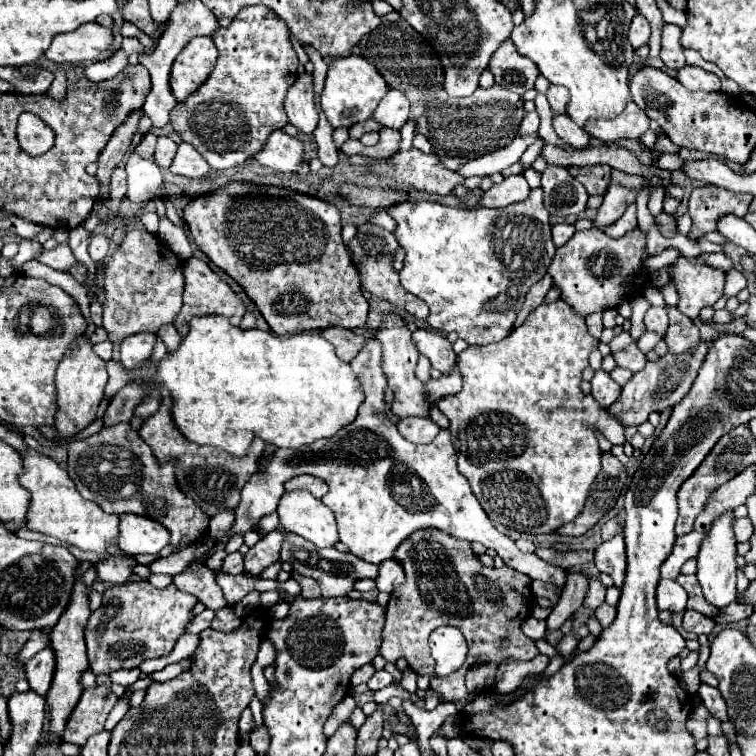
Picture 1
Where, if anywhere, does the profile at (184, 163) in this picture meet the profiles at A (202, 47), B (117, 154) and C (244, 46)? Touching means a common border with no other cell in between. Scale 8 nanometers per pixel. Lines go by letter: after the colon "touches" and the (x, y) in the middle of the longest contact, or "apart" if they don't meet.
A: apart
B: apart
C: touches (200, 154)

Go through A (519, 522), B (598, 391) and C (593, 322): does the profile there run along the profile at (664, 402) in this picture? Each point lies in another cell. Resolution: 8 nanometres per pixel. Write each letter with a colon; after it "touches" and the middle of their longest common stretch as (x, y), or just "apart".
A: touches (615, 418)
B: touches (616, 398)
C: apart

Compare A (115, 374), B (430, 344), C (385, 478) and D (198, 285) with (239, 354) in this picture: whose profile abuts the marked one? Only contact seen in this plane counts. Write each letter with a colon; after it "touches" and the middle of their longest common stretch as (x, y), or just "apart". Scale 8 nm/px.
A: touches (128, 375)
B: apart
C: touches (343, 425)
D: touches (208, 314)

